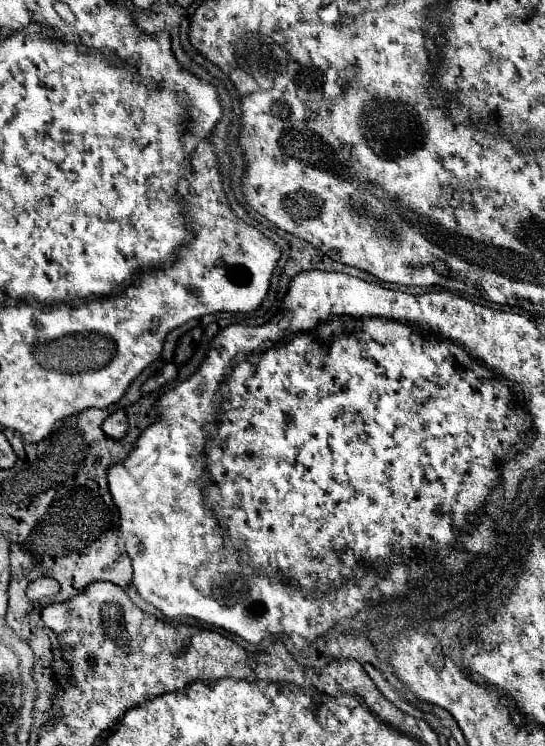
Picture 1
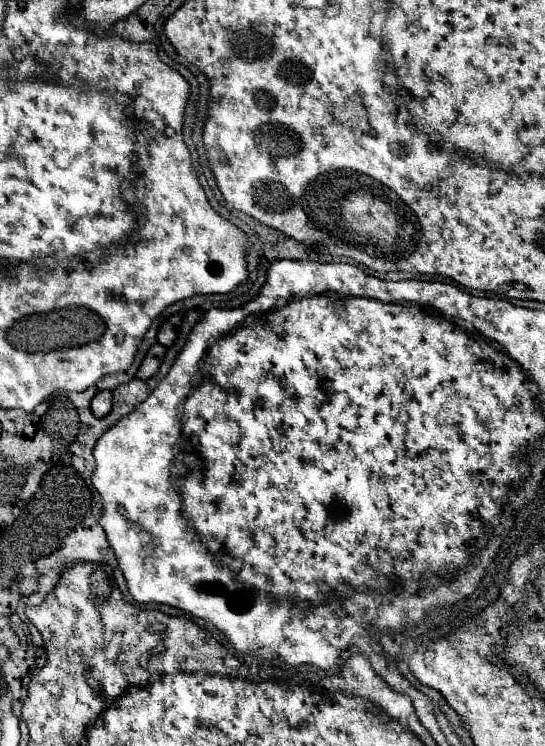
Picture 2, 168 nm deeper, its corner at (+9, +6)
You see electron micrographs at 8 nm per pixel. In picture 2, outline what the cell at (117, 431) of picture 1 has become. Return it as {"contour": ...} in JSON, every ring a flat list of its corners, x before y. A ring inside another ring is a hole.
{"contour":[[98,391,90,405,92,405,92,413,96,417,106,417,112,409,112,391]]}

